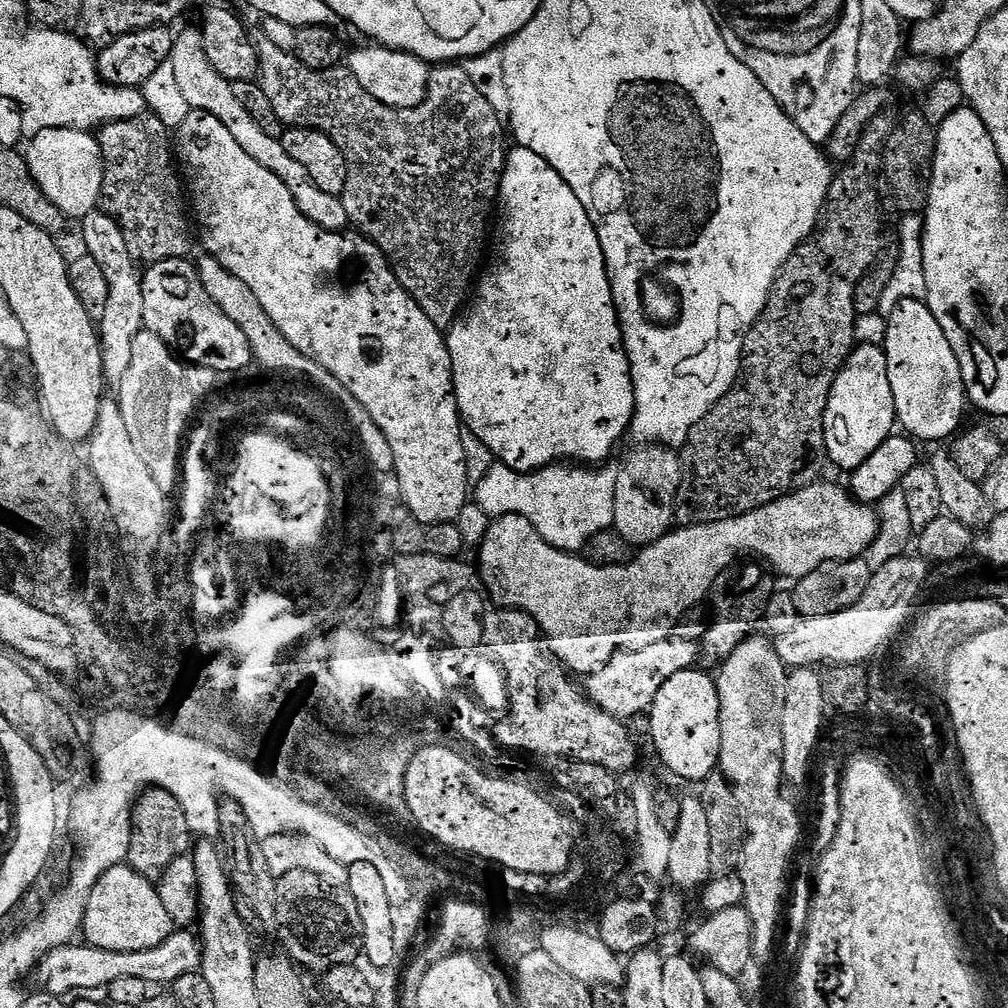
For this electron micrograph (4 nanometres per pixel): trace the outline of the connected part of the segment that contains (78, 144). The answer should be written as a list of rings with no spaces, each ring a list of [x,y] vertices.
[[[42,128],[35,133],[32,149],[26,152],[29,168],[38,186],[68,218],[83,218],[101,207],[100,195],[104,192],[104,164],[106,153],[99,139],[91,131],[79,128]]]

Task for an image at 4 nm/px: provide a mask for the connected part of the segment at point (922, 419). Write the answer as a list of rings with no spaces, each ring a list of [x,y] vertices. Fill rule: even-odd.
[[[923,299],[914,300],[904,300],[900,305],[898,305],[897,310],[886,324],[886,335],[882,341],[882,347],[884,353],[888,355],[888,373],[890,374],[890,382],[892,383],[892,389],[894,390],[894,396],[896,398],[896,414],[901,425],[904,424],[908,429],[906,429],[907,435],[909,437],[915,438],[917,441],[923,442],[923,440],[945,440],[945,442],[951,441],[953,437],[961,431],[962,425],[960,423],[964,420],[964,407],[969,407],[970,396],[966,391],[964,392],[964,372],[960,369],[960,364],[962,364],[961,357],[956,355],[956,349],[952,347],[952,344],[944,344],[946,336],[940,336],[940,328],[936,328],[938,318],[932,309],[928,307],[927,303]]]

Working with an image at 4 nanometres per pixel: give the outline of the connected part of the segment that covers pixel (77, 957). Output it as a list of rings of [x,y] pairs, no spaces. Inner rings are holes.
[[[176,930],[164,944],[154,946],[150,950],[134,950],[133,952],[123,952],[122,950],[102,950],[93,948],[87,942],[73,942],[63,948],[56,948],[45,960],[41,961],[38,969],[40,984],[45,993],[49,996],[67,997],[67,992],[84,992],[80,994],[92,994],[95,988],[106,990],[118,978],[146,978],[150,982],[158,982],[161,986],[175,985],[178,978],[182,978],[191,972],[201,971],[202,962],[205,959],[206,952],[202,947],[202,940],[199,935],[196,936],[192,930]]]

